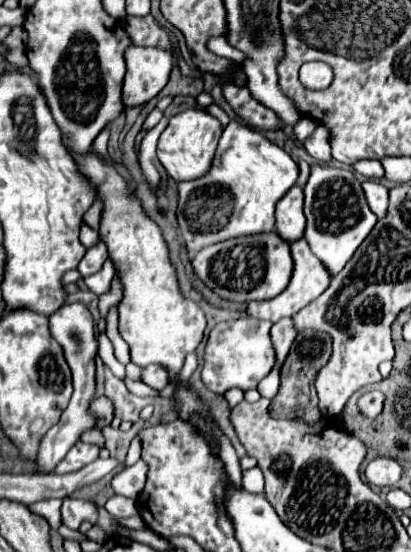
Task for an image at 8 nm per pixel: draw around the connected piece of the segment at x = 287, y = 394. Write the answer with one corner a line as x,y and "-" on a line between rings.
303,330
295,338
287,360
281,370
281,388
279,394
271,402
271,416
279,418
303,418
309,424
317,422
317,402
315,402
315,376
323,364
327,364
331,356
331,336
319,330

